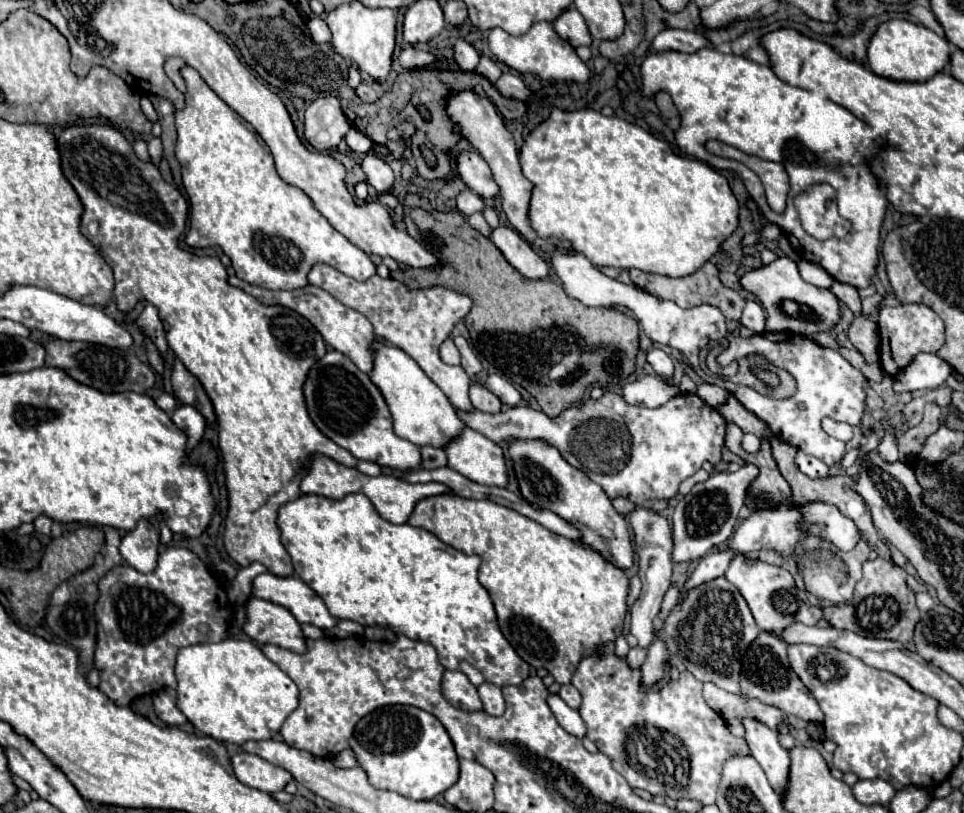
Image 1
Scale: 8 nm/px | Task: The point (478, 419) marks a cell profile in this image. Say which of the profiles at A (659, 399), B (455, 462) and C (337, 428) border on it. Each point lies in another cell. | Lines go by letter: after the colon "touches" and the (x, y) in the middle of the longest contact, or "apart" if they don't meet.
A: touches (646, 407)
B: touches (484, 435)
C: apart

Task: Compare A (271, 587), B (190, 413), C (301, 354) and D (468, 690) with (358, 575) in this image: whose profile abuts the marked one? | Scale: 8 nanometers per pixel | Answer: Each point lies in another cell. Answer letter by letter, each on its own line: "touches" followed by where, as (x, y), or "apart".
A: touches (317, 595)
B: apart
C: touches (280, 533)
D: touches (464, 675)

